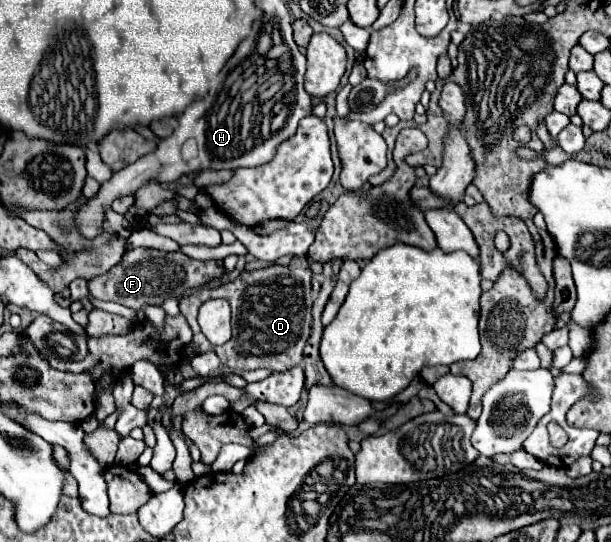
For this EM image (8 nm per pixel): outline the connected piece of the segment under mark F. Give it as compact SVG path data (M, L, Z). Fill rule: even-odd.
M127 249L125 257L119 265L115 265L111 271L87 281L87 287L95 299L115 301L115 303L121 303L131 309L141 309L147 303L161 305L167 297L179 299L181 297L179 293L183 293L187 289L197 289L197 287L205 285L207 281L211 281L213 277L221 275L223 271L225 269L217 261L195 261L187 255L183 255L181 251L165 253L165 251L157 251L157 249ZM151 261L159 261L159 269L155 269L155 263L151 265Z

